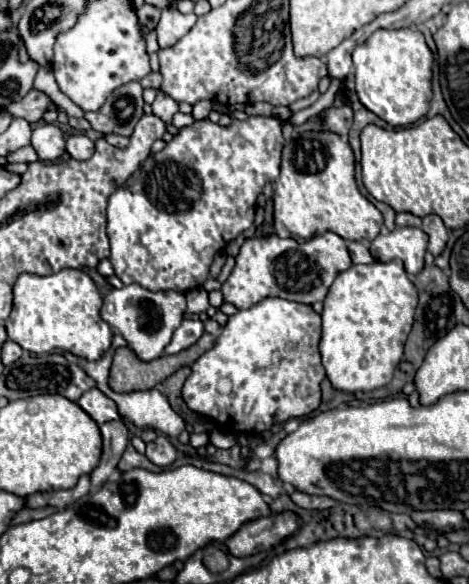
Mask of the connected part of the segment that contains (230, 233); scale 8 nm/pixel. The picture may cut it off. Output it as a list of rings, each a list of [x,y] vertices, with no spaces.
[[[251,116],[231,126],[219,126],[209,118],[179,130],[157,154],[151,154],[131,180],[109,196],[107,236],[111,242],[111,264],[123,284],[141,284],[147,290],[187,292],[199,288],[211,262],[233,238],[253,224],[255,202],[263,186],[279,174],[283,148],[283,122],[277,116]]]

